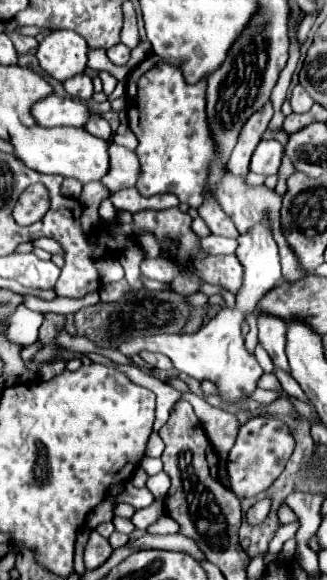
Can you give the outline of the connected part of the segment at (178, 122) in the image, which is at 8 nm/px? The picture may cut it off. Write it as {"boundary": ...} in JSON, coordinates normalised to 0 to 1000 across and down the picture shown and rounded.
{"boundary":[[[456,93],[394,128],[382,186],[394,221],[425,241],[413,266],[431,286],[413,324],[443,341],[523,331],[547,341],[547,348],[566,348],[584,359],[609,359],[621,352],[633,290],[657,272],[657,248],[627,207],[627,148],[627,138],[572,145],[554,121],[511,114],[474,93]]]}

